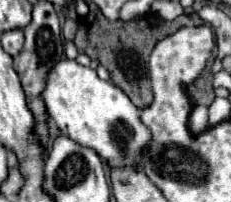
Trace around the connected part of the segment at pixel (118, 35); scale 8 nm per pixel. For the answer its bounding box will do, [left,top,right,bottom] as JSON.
[75,16,197,108]

